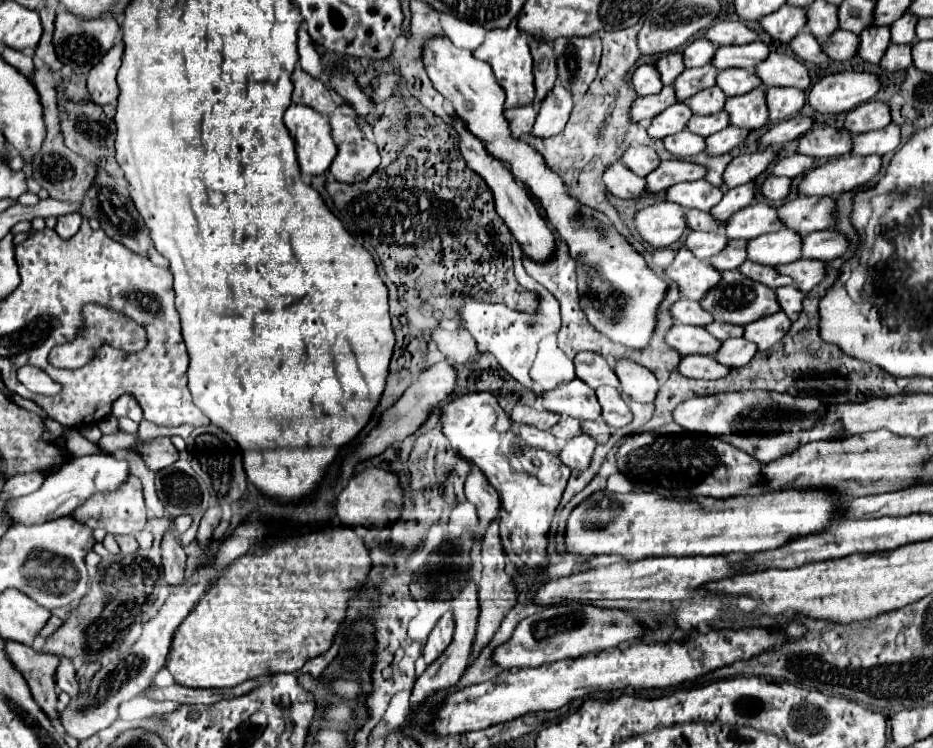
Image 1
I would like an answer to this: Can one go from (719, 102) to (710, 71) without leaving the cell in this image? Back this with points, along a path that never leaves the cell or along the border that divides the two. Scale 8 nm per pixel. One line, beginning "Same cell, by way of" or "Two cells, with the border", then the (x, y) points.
Two cells, with the border (684, 102), (687, 98), (701, 92), (701, 90), (706, 90), (717, 84)

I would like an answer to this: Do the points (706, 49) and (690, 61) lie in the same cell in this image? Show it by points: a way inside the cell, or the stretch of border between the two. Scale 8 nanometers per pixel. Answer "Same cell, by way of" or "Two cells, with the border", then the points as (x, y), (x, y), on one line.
Same cell, by way of (698, 57)

